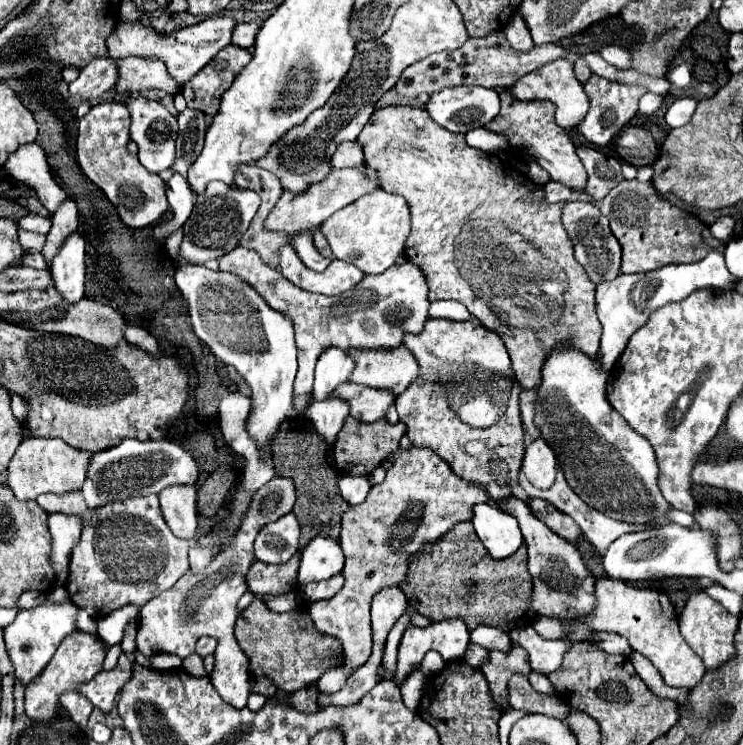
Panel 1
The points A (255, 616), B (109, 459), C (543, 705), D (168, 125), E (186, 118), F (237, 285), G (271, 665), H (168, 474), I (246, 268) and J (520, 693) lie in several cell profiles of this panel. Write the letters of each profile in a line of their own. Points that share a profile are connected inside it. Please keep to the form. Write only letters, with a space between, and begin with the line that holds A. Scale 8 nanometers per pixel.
A G
B H
C J
D
E
F
I

